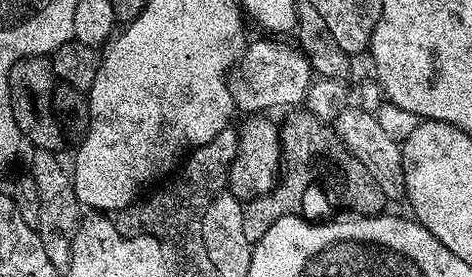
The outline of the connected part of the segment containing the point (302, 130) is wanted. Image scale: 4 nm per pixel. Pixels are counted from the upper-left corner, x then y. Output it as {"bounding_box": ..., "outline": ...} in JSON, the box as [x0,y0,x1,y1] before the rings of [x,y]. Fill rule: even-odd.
{"bounding_box":[242,108,386,242],"outline":[[[296,108],[280,126],[280,153],[283,158],[282,181],[258,200],[260,212],[252,207],[245,211],[246,223],[242,232],[254,242],[265,234],[270,224],[287,214],[296,214],[304,198],[304,182],[306,170],[320,186],[332,189],[332,202],[336,206],[345,206],[345,211],[356,216],[382,214],[386,210],[386,199],[377,181],[367,172],[365,165],[347,150],[346,144],[325,119],[314,116],[307,108]],[[290,162],[296,162],[292,164]]]}

